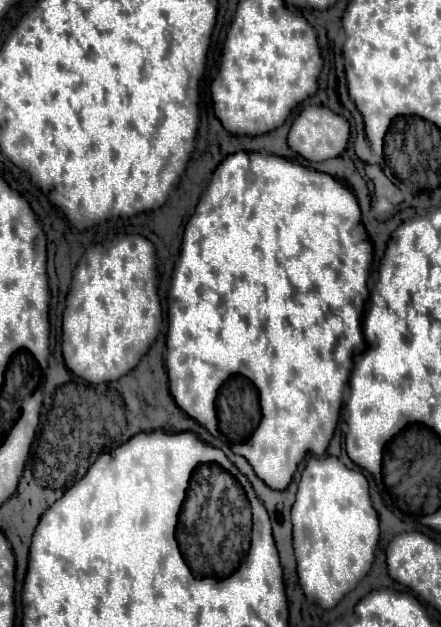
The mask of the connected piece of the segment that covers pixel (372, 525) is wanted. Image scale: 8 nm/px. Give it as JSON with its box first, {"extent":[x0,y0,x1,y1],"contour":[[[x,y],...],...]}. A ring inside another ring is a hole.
{"extent":[292,455,380,609],"contour":[[[312,455],[302,471],[296,501],[292,505],[292,525],[294,525],[294,553],[298,561],[298,579],[306,597],[316,601],[324,609],[336,607],[336,603],[352,591],[360,579],[370,571],[374,561],[374,551],[380,539],[380,519],[370,499],[370,485],[362,471],[348,469],[338,457]]]}

